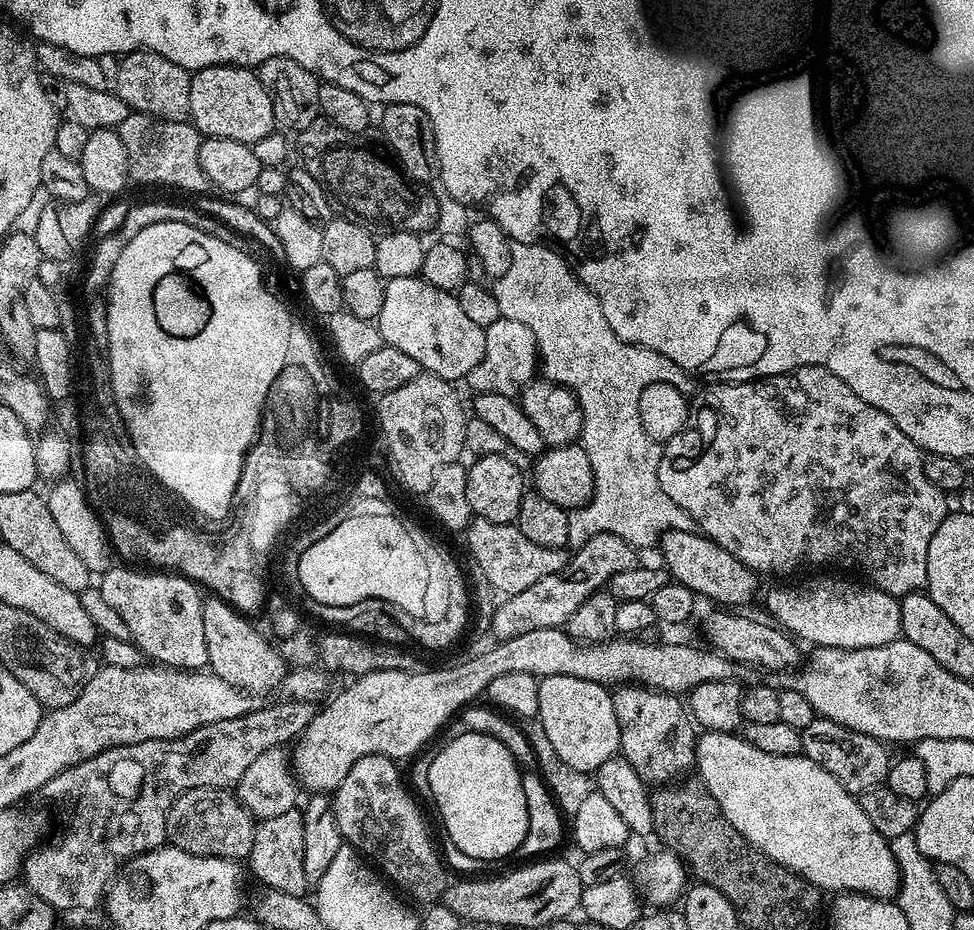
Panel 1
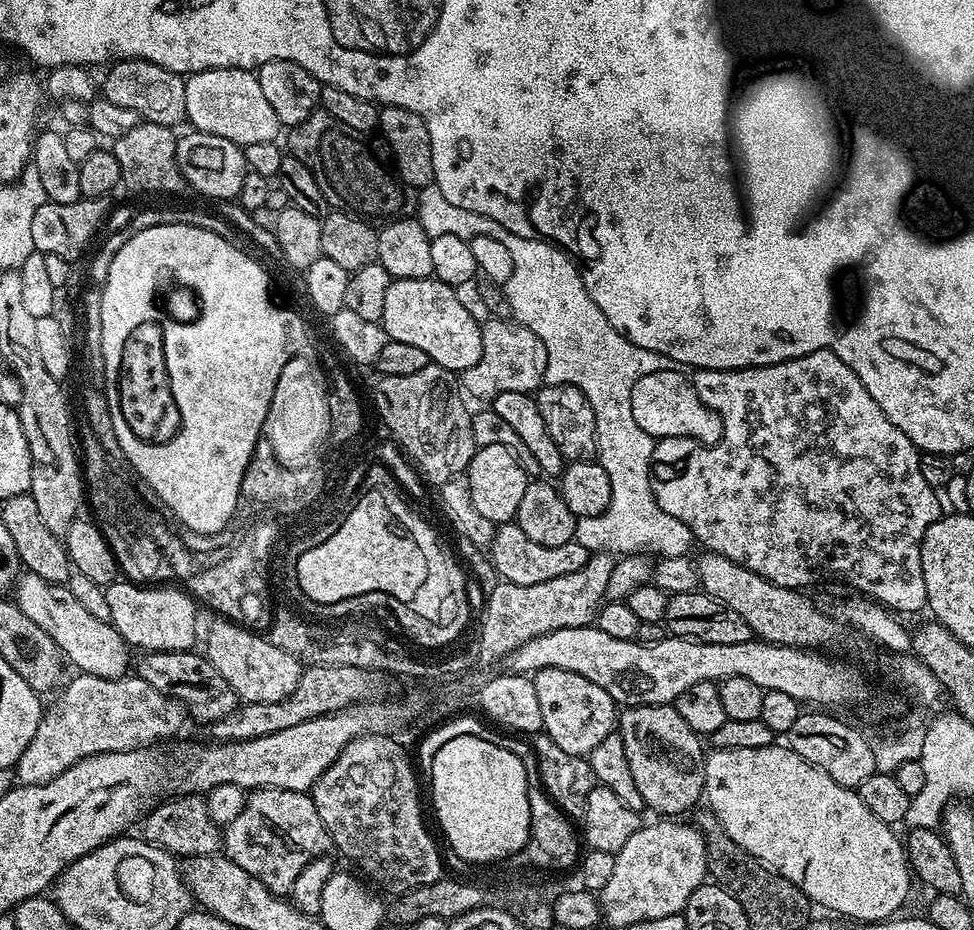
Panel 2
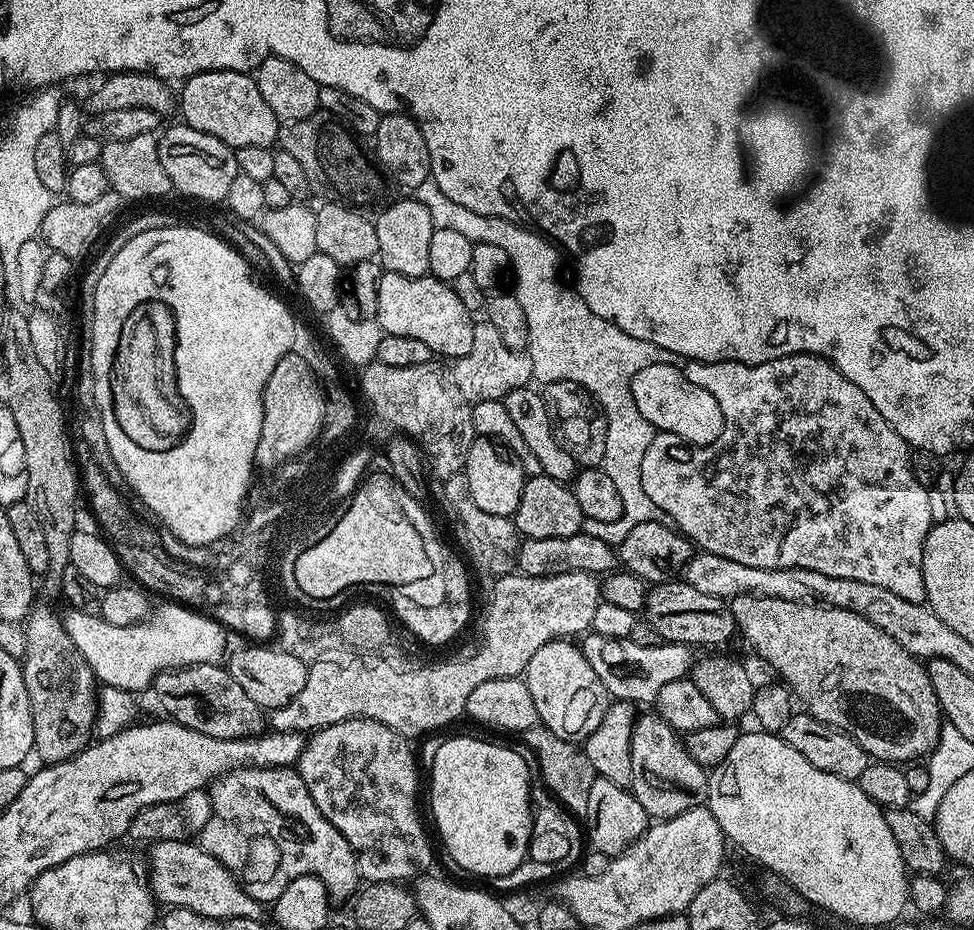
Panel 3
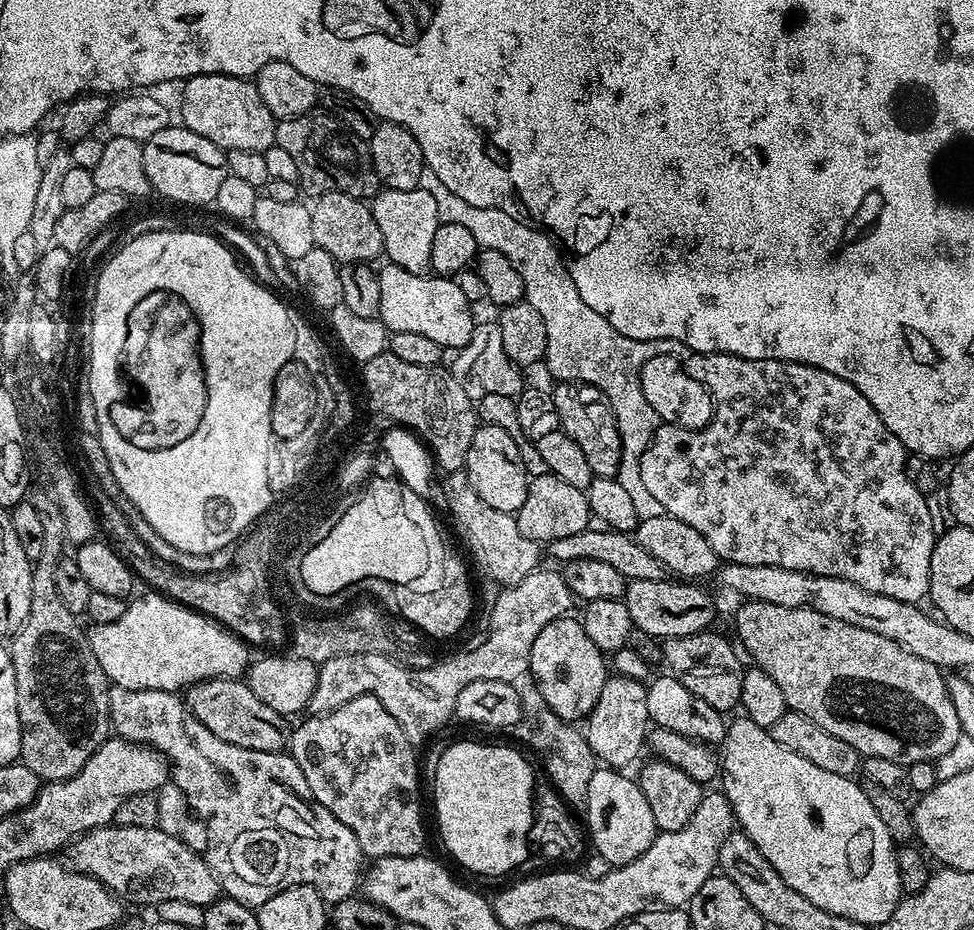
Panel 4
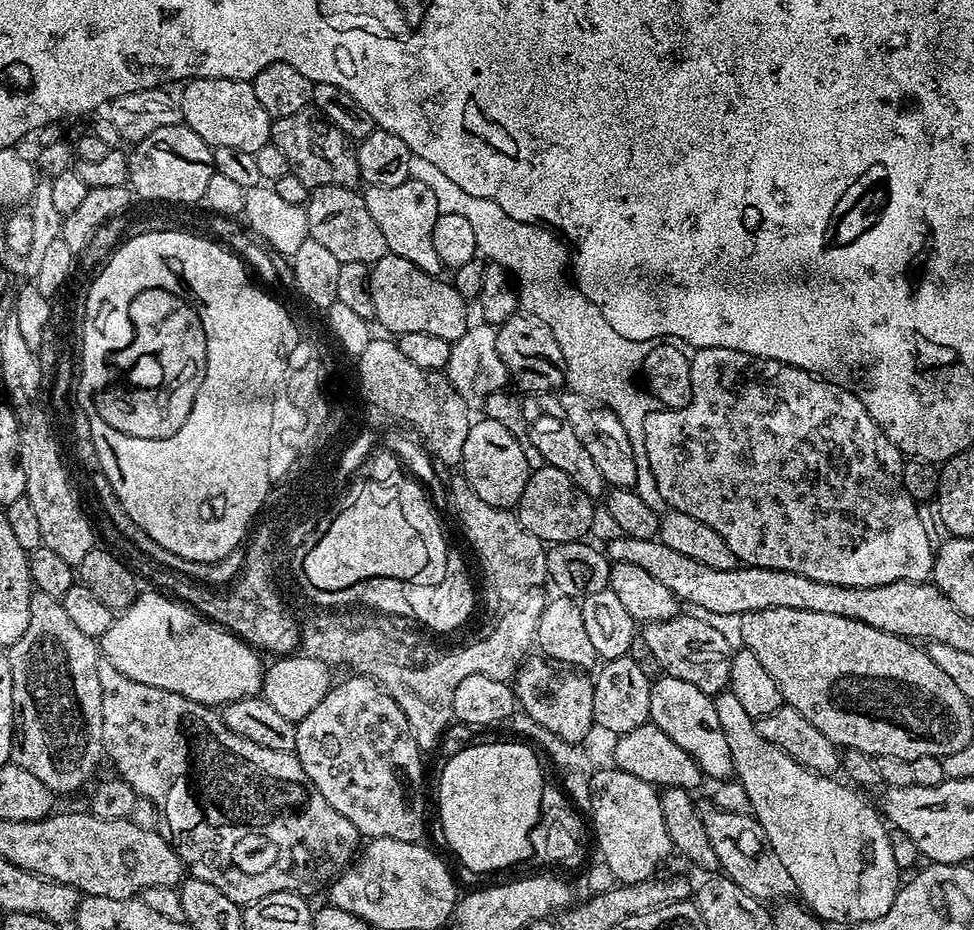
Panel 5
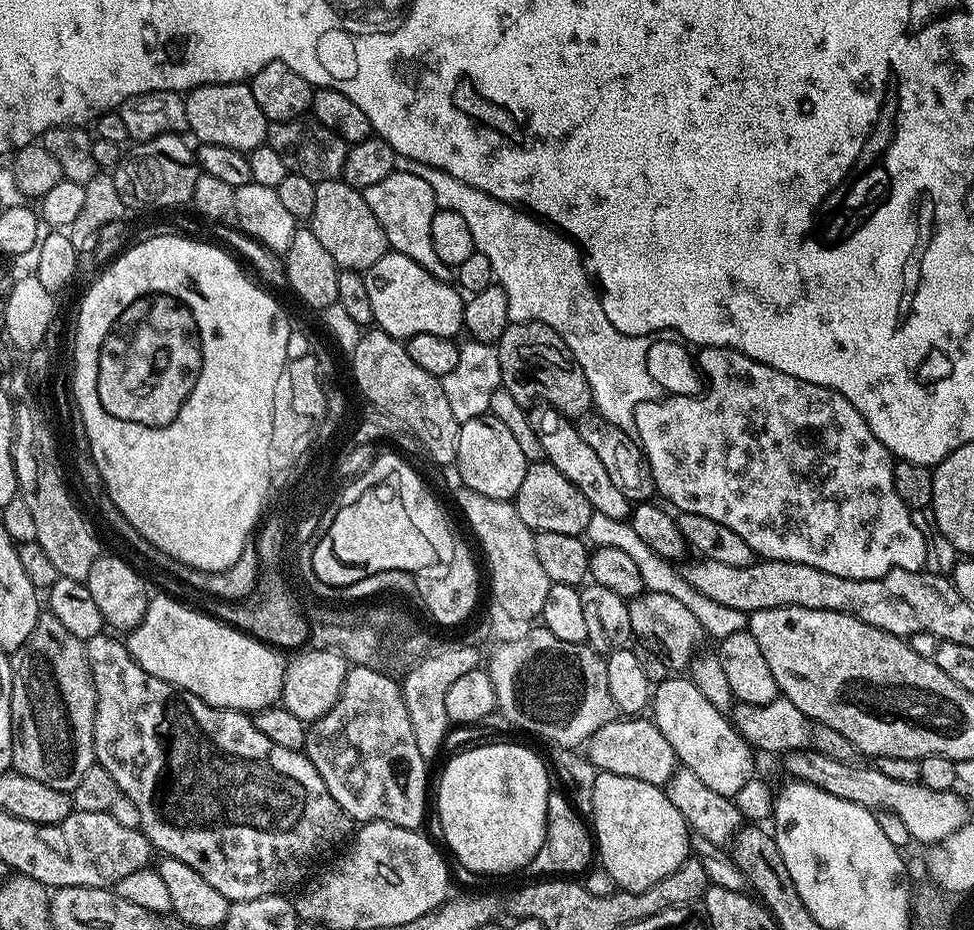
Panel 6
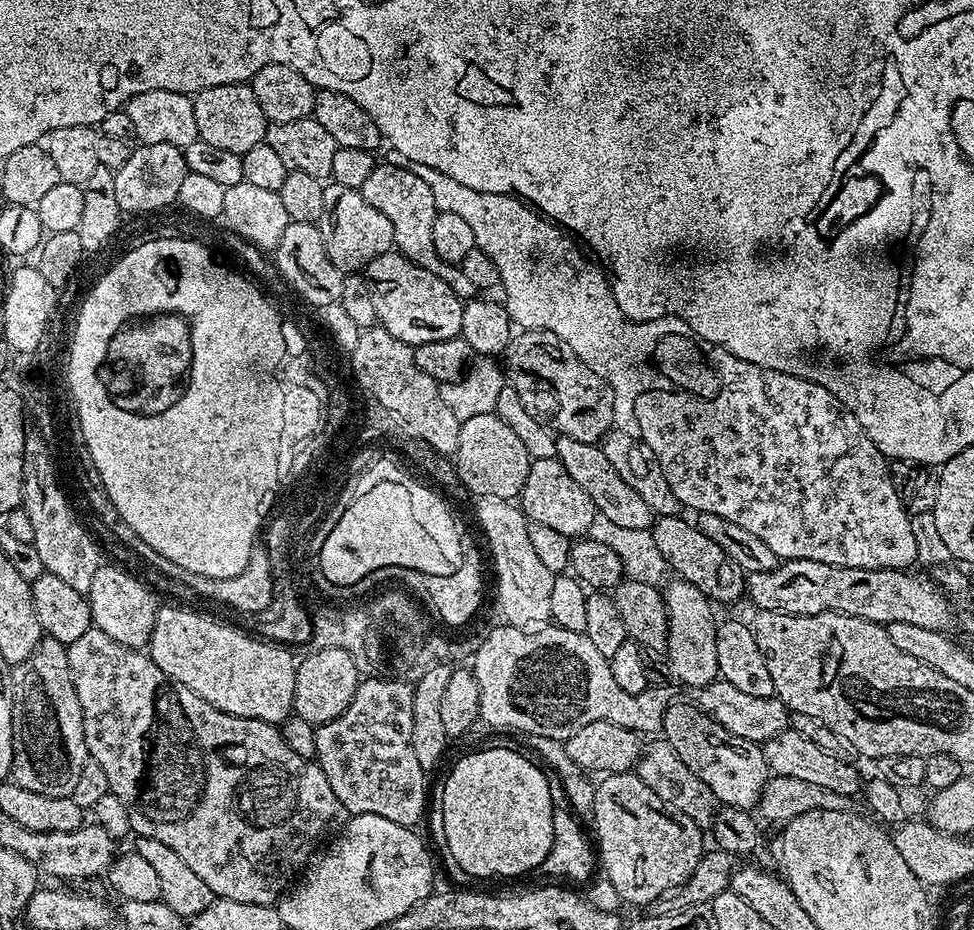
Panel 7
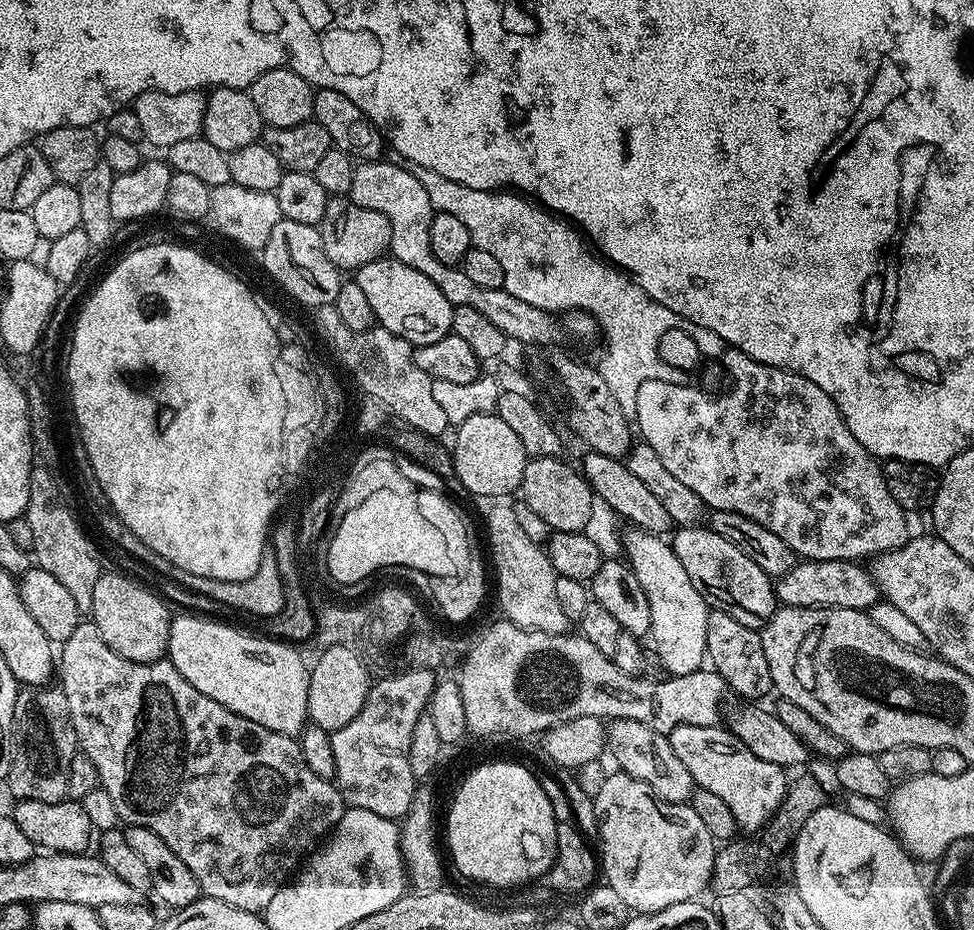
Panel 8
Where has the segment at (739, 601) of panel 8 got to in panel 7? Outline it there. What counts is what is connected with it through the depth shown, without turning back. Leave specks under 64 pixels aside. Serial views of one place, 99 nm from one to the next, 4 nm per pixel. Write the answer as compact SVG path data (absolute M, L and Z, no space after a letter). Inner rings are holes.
M677 514L675 516L659 517L659 519L657 519L655 523L653 523L650 529L651 534L654 538L654 542L658 544L658 549L661 551L662 558L665 559L667 567L671 569L672 572L673 570L676 571L673 573L675 573L675 575L679 577L679 579L684 580L687 584L693 584L695 588L699 590L699 592L704 593L704 595L708 597L709 601L717 602L716 600L721 600L722 603L728 604L731 602L731 600L738 599L739 596L743 597L746 592L746 573L744 569L738 566L738 562L734 562L734 558L730 558L730 554L726 554L726 550L722 550L722 546L718 546L718 542L710 542L710 538L706 538L706 534L702 534L700 531L698 531L696 527L689 523L689 521L687 524L687 522L683 520L682 516L683 515Z

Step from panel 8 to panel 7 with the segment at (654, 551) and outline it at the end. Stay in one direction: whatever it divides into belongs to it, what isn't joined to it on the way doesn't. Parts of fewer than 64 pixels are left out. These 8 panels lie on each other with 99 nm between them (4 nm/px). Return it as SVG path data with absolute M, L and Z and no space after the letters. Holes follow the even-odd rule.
M672 578L668 589L662 592L666 613L666 641L668 640L668 664L672 672L684 684L692 688L707 686L717 679L718 654L716 653L717 625L712 624L712 608L707 596L693 584Z

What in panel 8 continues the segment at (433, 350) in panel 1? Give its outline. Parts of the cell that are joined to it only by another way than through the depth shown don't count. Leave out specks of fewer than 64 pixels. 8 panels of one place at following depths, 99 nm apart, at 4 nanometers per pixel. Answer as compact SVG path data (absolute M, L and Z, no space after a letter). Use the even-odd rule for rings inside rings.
M395 258L375 260L355 269L354 279L358 286L362 286L362 294L366 294L370 310L374 310L376 324L390 330L390 334L402 337L406 343L419 346L438 342L438 338L452 332L454 306L446 294L442 294L426 274L418 274L414 266L406 266Z

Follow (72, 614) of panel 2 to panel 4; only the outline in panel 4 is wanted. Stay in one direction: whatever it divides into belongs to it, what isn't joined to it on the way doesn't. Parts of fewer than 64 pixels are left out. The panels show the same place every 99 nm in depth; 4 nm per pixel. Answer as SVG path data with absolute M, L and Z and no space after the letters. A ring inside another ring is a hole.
M151 590L137 600L129 599L124 605L122 618L118 622L92 624L86 635L98 666L108 676L109 681L117 688L126 690L166 690L179 693L189 685L201 680L219 680L221 678L240 678L245 675L250 663L249 645L238 636L233 636L227 628L220 627L215 620L200 615L176 601Z

